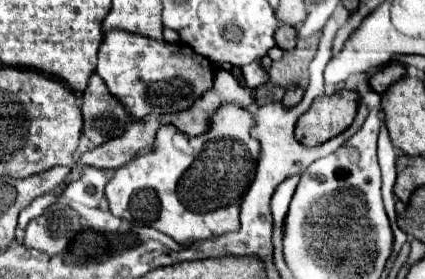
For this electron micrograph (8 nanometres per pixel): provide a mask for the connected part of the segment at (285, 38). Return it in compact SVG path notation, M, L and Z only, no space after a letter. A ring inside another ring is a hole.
M279 25L279 29L275 31L277 47L281 47L283 51L295 49L295 39L297 39L297 31L291 25Z

